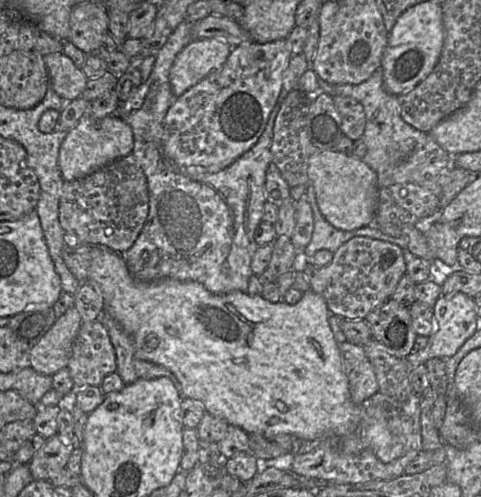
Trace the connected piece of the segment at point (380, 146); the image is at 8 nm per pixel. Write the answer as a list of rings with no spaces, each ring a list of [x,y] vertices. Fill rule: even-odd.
[[[381,68],[375,70],[366,81],[353,84],[330,84],[317,78],[319,92],[324,92],[331,97],[345,96],[357,100],[364,108],[366,125],[362,139],[366,146],[363,162],[376,173],[383,173],[389,168],[394,168],[405,162],[412,154],[421,149],[430,136],[407,124],[401,117],[401,108],[397,96],[388,93],[383,86]]]

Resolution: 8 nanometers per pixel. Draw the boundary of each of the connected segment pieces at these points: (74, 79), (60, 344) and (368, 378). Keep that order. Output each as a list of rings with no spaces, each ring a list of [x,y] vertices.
[[[63,52],[44,56],[49,85],[65,101],[81,97],[88,78]]]
[[[69,308],[29,351],[29,366],[50,376],[67,368],[81,324],[77,309]]]
[[[349,341],[339,344],[341,360],[348,378],[351,400],[361,405],[378,392],[378,383],[364,346]]]

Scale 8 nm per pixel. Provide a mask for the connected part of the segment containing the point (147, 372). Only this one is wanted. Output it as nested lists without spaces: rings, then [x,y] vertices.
[[[103,313],[99,321],[108,331],[116,355],[116,373],[120,375],[125,384],[131,384],[139,379],[168,377],[181,393],[180,384],[171,371],[163,366],[135,357],[132,337],[115,320]]]

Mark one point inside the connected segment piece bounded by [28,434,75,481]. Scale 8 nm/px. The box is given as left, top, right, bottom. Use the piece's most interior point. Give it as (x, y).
(52, 457)

